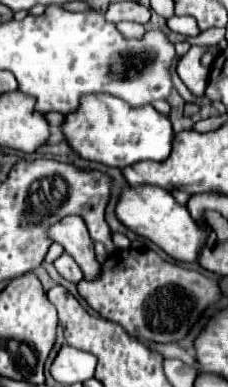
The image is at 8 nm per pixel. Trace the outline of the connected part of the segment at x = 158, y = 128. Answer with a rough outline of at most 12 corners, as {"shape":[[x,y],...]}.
{"shape":[[110,94],[64,116],[80,158],[114,168],[166,160],[168,116]]}

